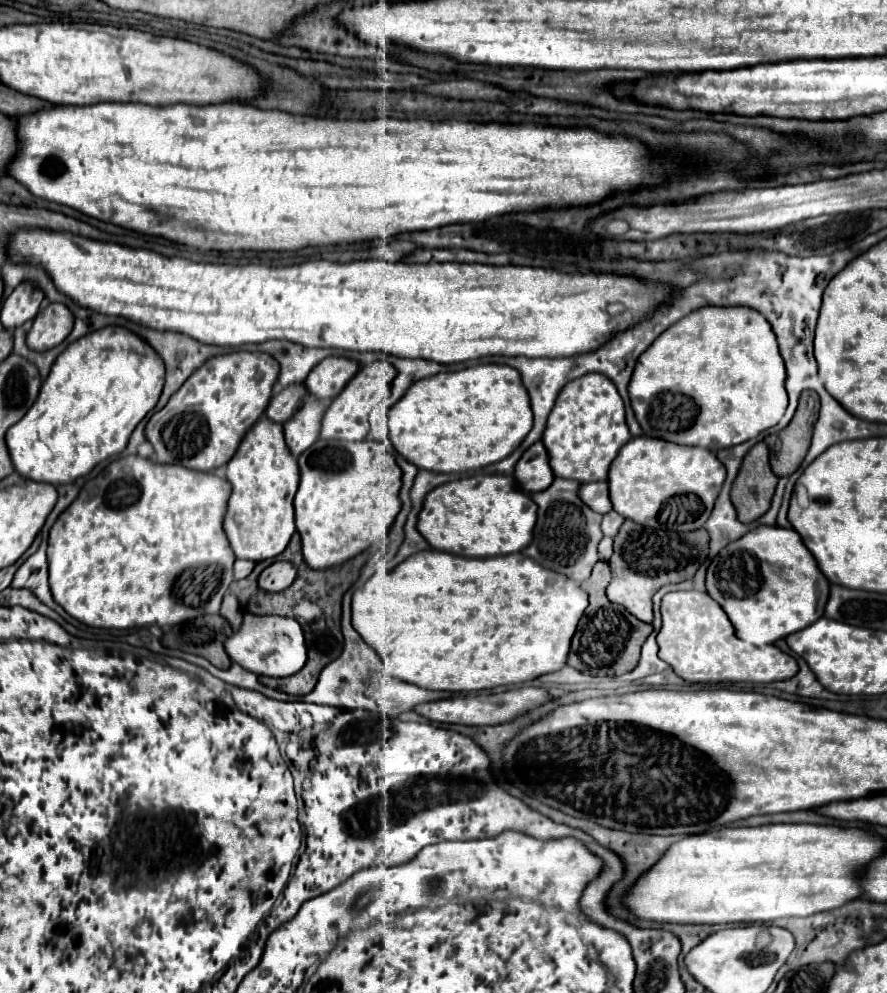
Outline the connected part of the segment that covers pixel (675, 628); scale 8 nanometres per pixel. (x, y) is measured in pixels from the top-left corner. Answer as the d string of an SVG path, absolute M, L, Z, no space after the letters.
M669 592L665 594L661 602L661 614L663 614L663 628L657 634L659 654L661 660L665 660L677 676L681 676L687 682L775 682L775 680L787 680L793 678L799 670L793 656L779 650L776 642L755 646L751 642L745 642L735 636L735 628L729 622L723 608L707 594L707 592Z

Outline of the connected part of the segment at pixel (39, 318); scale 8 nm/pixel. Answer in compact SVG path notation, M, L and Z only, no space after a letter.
M53 302L47 304L35 318L33 326L27 332L27 344L33 350L49 350L65 340L73 328L73 314L65 304Z

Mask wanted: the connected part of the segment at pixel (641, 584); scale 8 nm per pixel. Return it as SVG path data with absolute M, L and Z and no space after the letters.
M625 520L615 536L615 552L609 560L613 580L607 588L609 600L625 606L641 622L653 622L653 594L665 584L677 584L695 576L709 554L709 534L699 528L693 532L667 532L645 528L633 520Z

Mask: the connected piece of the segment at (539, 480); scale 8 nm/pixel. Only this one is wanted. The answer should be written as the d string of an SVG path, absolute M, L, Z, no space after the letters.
M535 442L525 450L515 466L515 478L525 492L539 492L551 486L553 470L549 466L549 454L543 442Z

